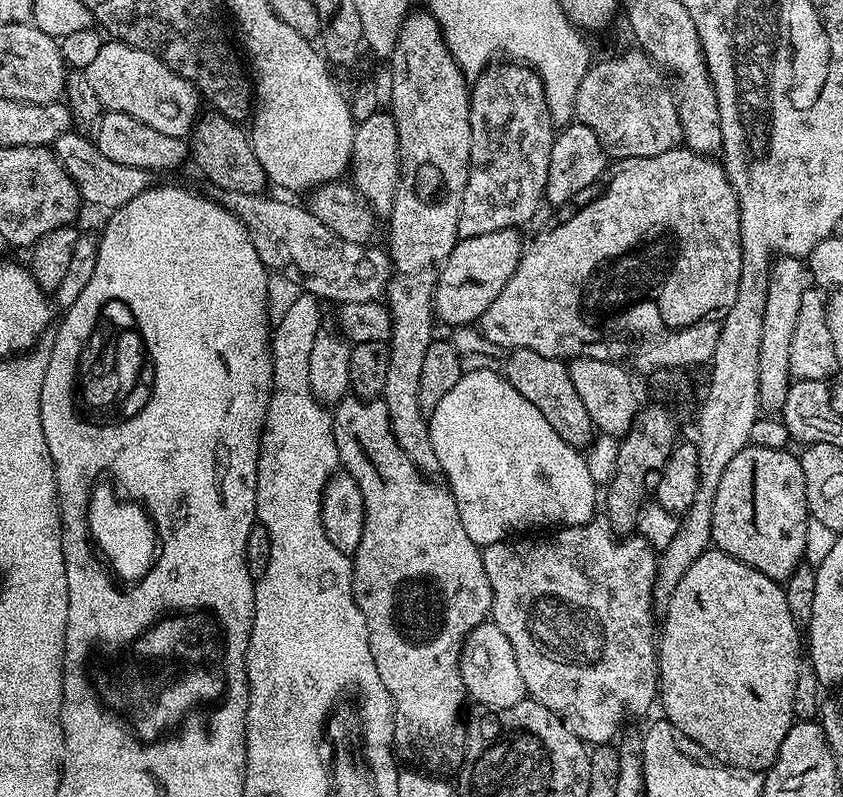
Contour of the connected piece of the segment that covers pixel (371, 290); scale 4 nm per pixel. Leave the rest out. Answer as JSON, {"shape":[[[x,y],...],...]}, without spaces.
{"shape":[[[212,188],[210,196],[244,223],[265,268],[284,270],[289,267],[288,263],[296,267],[295,275],[302,281],[307,295],[321,302],[333,300],[333,305],[339,306],[380,300],[387,293],[388,277],[393,273],[387,251],[383,247],[372,248],[338,238],[338,234],[334,234],[330,226],[322,226],[303,203],[291,204],[288,200],[271,200],[268,194],[227,192],[221,188]]]}

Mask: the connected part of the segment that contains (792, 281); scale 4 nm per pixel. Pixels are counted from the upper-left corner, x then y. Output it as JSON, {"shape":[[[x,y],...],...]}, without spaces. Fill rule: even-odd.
{"shape":[[[777,255],[768,269],[768,289],[766,290],[766,310],[762,314],[762,342],[758,346],[758,394],[761,405],[765,409],[783,409],[786,402],[788,386],[793,379],[790,374],[790,338],[794,334],[794,326],[798,324],[798,310],[802,310],[802,294],[806,291],[806,264],[803,259]]]}

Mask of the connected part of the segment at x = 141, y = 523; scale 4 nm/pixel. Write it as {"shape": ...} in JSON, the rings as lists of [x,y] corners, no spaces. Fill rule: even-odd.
{"shape":[[[104,482],[95,485],[89,496],[89,535],[95,547],[99,551],[101,549],[108,560],[109,569],[124,580],[132,580],[128,582],[138,582],[144,578],[155,563],[158,550],[155,525],[147,511],[139,503],[136,504],[118,500],[115,492]]]}

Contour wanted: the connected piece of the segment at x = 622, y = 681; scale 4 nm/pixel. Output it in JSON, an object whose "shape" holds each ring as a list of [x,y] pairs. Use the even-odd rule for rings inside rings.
{"shape":[[[600,514],[595,518],[587,520],[584,524],[579,524],[573,528],[565,528],[563,526],[557,527],[553,536],[536,536],[533,540],[524,540],[528,538],[509,538],[507,540],[499,540],[493,544],[487,545],[483,549],[484,565],[486,566],[486,574],[490,578],[490,586],[492,587],[492,610],[490,613],[491,623],[498,626],[498,630],[502,630],[502,634],[506,634],[506,638],[510,638],[510,646],[514,646],[514,658],[518,658],[518,671],[522,673],[522,682],[526,689],[527,695],[533,700],[537,700],[542,706],[546,706],[546,710],[550,710],[556,717],[564,723],[572,733],[580,740],[584,741],[585,745],[595,746],[598,744],[612,744],[616,739],[615,736],[619,734],[620,727],[623,726],[627,720],[632,720],[635,716],[644,716],[651,710],[652,704],[657,703],[658,689],[660,687],[660,665],[658,663],[658,616],[652,613],[654,609],[654,601],[652,595],[654,594],[654,582],[656,581],[656,562],[658,559],[657,553],[654,551],[651,544],[639,534],[628,534],[621,538],[615,530],[610,526],[607,516]]]}

